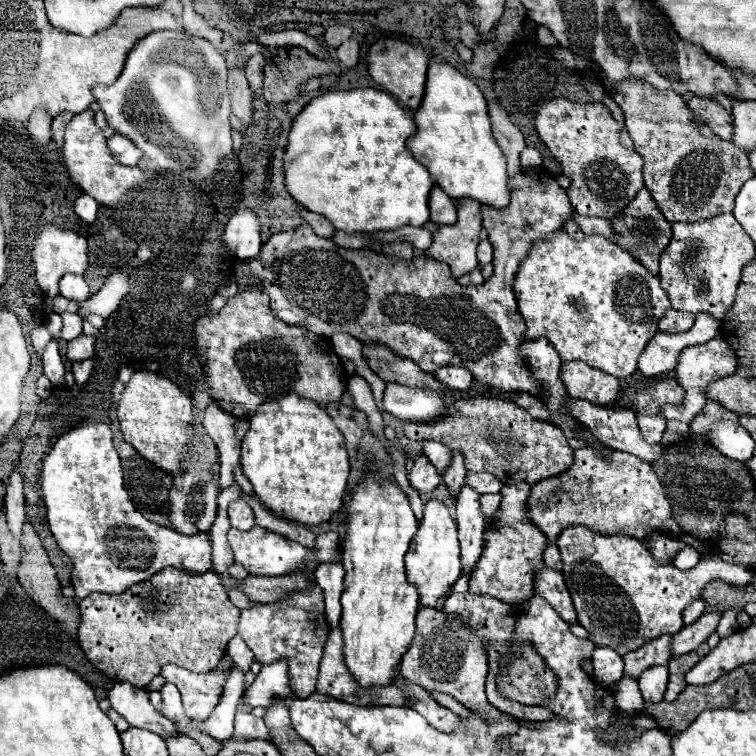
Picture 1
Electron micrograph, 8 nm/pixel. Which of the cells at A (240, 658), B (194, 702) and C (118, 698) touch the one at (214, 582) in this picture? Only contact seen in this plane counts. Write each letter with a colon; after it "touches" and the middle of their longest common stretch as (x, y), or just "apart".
A: touches (228, 641)
B: touches (184, 668)
C: touches (129, 683)

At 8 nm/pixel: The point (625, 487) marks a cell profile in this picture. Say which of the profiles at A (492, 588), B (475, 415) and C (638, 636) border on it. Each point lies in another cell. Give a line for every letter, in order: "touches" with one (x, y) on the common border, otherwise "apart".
A: touches (530, 521)
B: touches (558, 473)
C: touches (599, 533)

